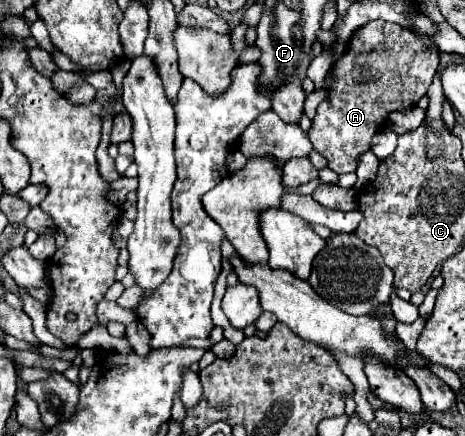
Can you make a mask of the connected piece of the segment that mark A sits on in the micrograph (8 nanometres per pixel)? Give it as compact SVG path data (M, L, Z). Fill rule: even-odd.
M373 20L361 28L361 32L377 32L377 36L385 38L379 38L379 46L375 50L367 50L363 42L353 42L347 56L337 60L335 68L330 70L329 98L319 104L307 132L313 148L325 156L327 166L337 174L357 170L359 156L369 150L373 134L385 126L387 114L415 106L427 92L439 66L439 52L425 46L419 36L399 24ZM359 54L369 62L367 68L353 64Z

